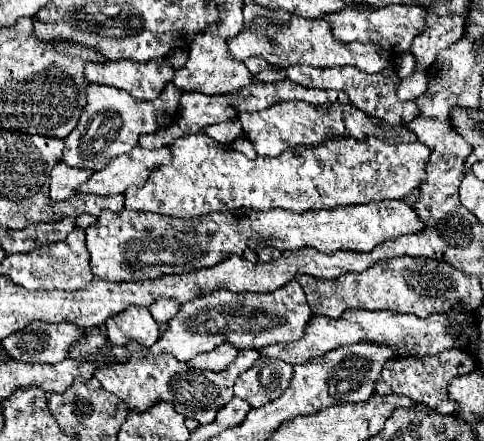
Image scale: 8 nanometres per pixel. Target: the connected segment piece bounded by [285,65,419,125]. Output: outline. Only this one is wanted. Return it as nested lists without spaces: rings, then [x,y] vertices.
[[[297,65],[297,67],[287,67],[285,69],[287,79],[301,87],[311,87],[311,89],[335,89],[335,91],[345,91],[349,95],[349,101],[365,111],[371,117],[377,117],[389,125],[407,125],[417,113],[415,101],[399,101],[397,97],[397,87],[399,87],[399,75],[395,69],[385,69],[385,73],[375,73],[369,75],[365,71],[359,71],[355,67],[329,67],[329,69],[315,69],[307,65]]]

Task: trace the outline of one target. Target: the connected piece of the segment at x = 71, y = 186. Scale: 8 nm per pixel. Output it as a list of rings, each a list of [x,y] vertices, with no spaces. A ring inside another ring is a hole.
[[[57,163],[51,169],[51,191],[49,191],[49,197],[53,201],[63,201],[63,199],[73,197],[77,193],[77,187],[83,185],[85,181],[89,181],[93,173],[95,171],[91,171],[91,169],[71,169],[69,165]]]

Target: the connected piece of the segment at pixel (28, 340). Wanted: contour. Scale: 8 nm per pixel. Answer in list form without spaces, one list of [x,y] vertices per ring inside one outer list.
[[[33,321],[3,339],[3,349],[15,361],[59,363],[67,359],[67,349],[79,337],[83,337],[83,331],[73,323]]]

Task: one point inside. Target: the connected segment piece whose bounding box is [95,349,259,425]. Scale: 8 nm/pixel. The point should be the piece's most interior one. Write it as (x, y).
(142, 381)

